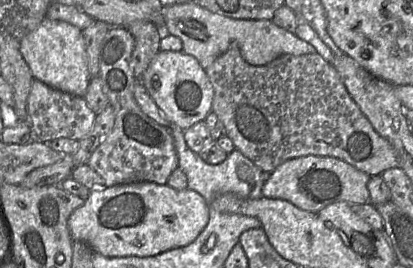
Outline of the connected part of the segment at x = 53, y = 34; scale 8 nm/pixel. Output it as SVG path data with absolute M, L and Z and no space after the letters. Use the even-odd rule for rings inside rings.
M44 18L35 30L22 38L20 52L33 78L60 91L85 97L91 75L81 29L65 21Z

